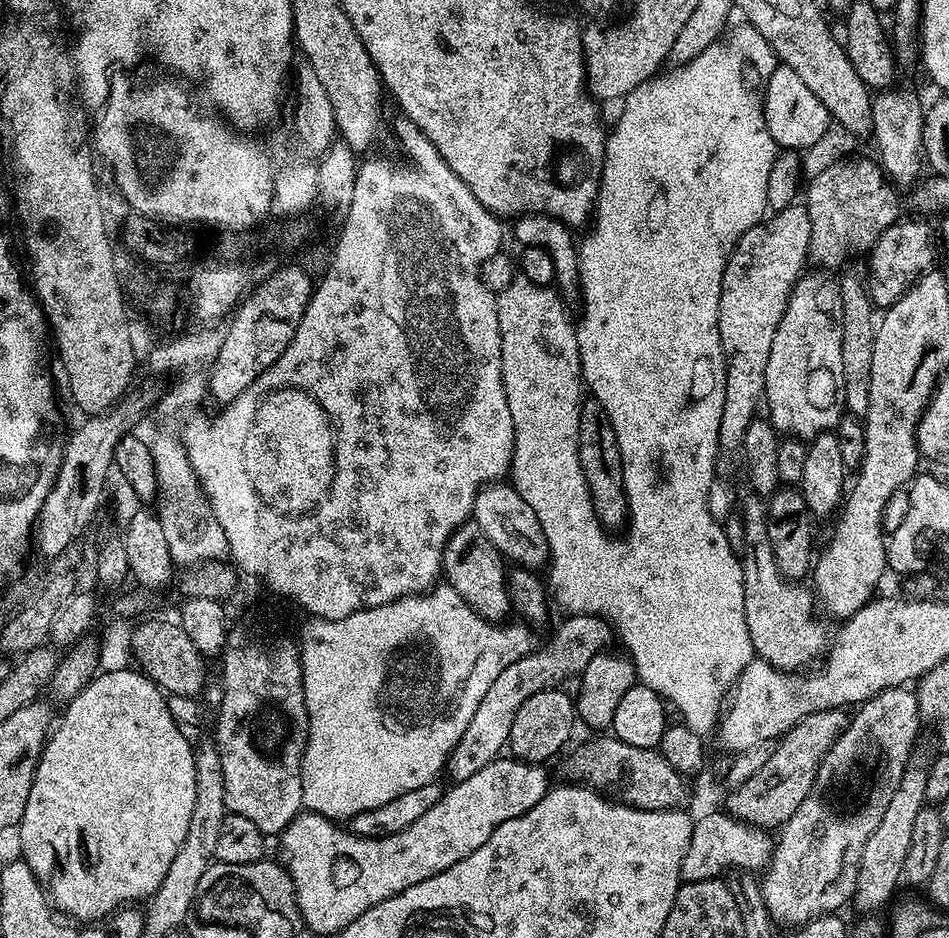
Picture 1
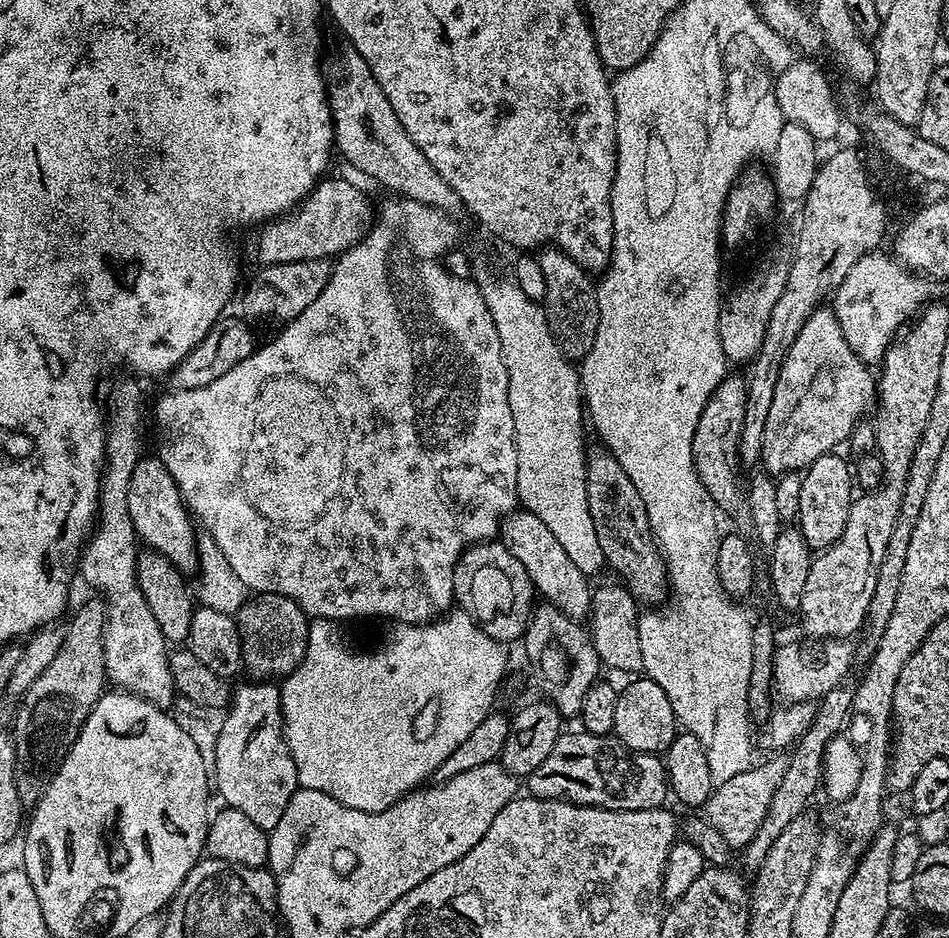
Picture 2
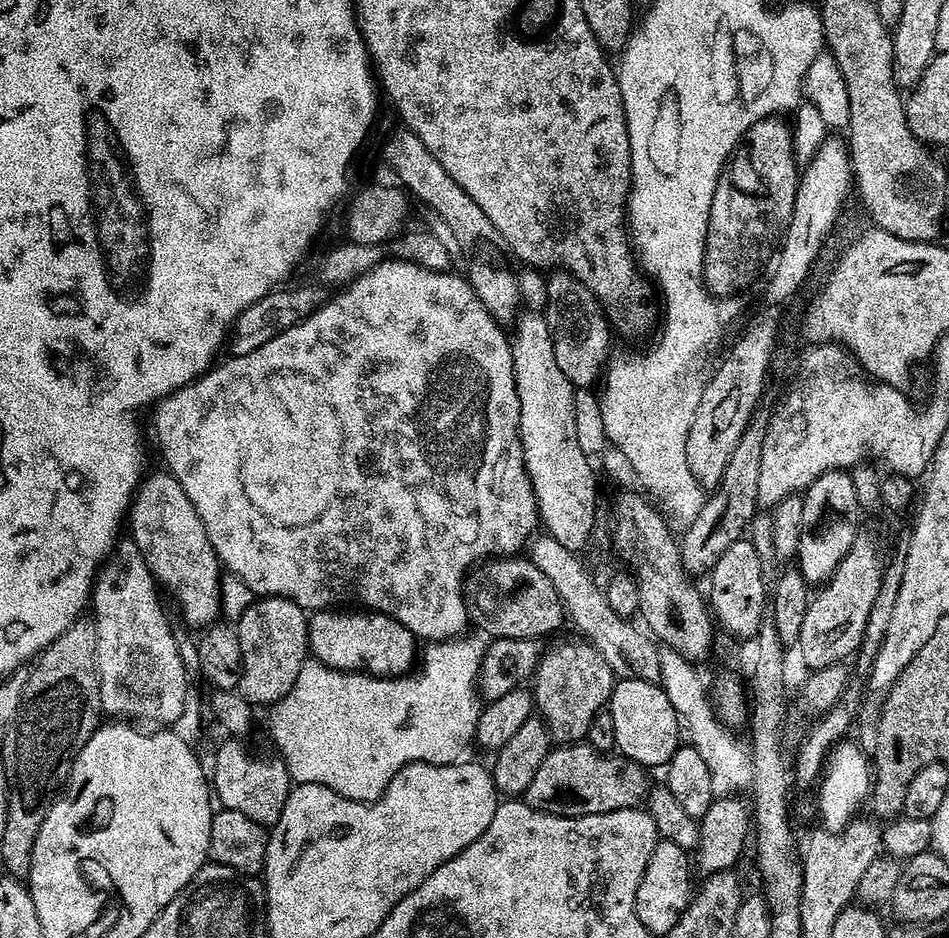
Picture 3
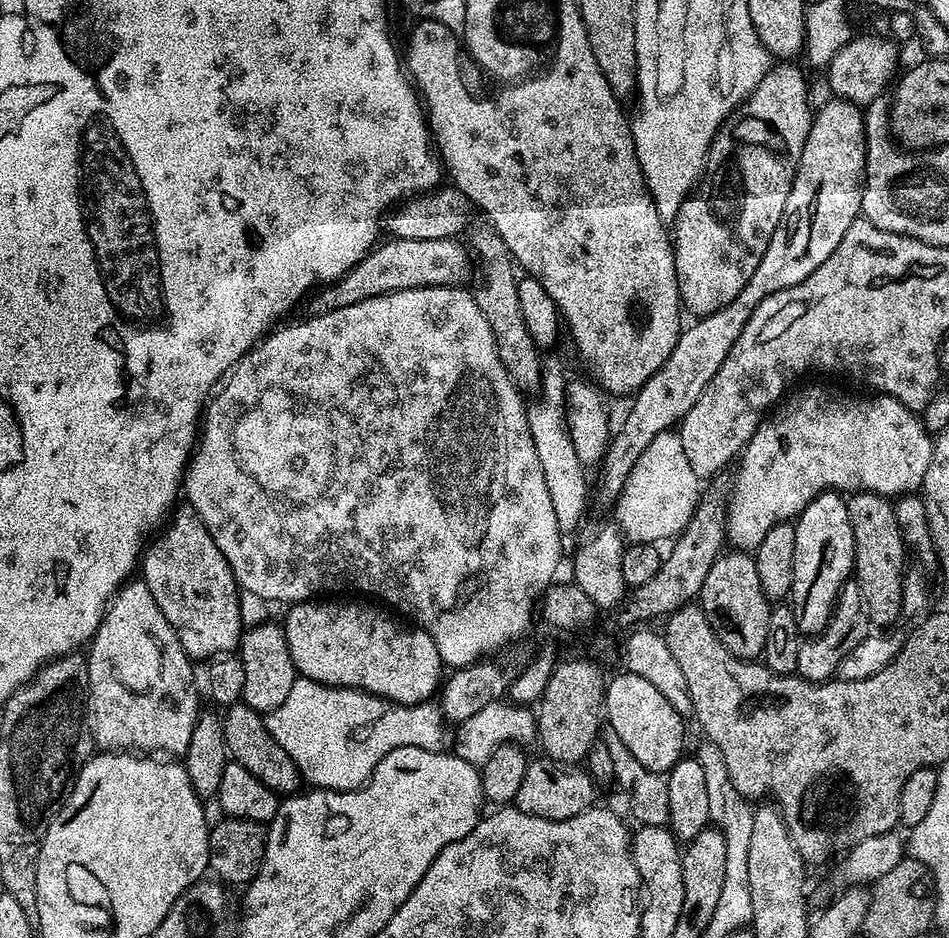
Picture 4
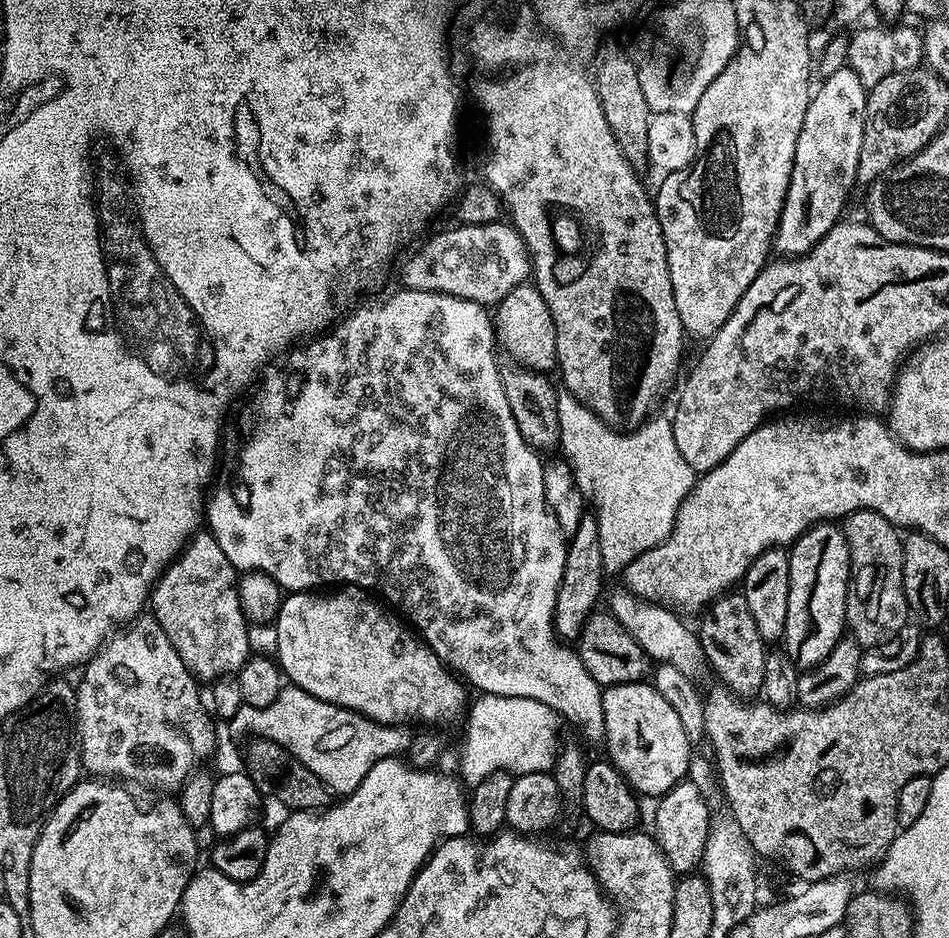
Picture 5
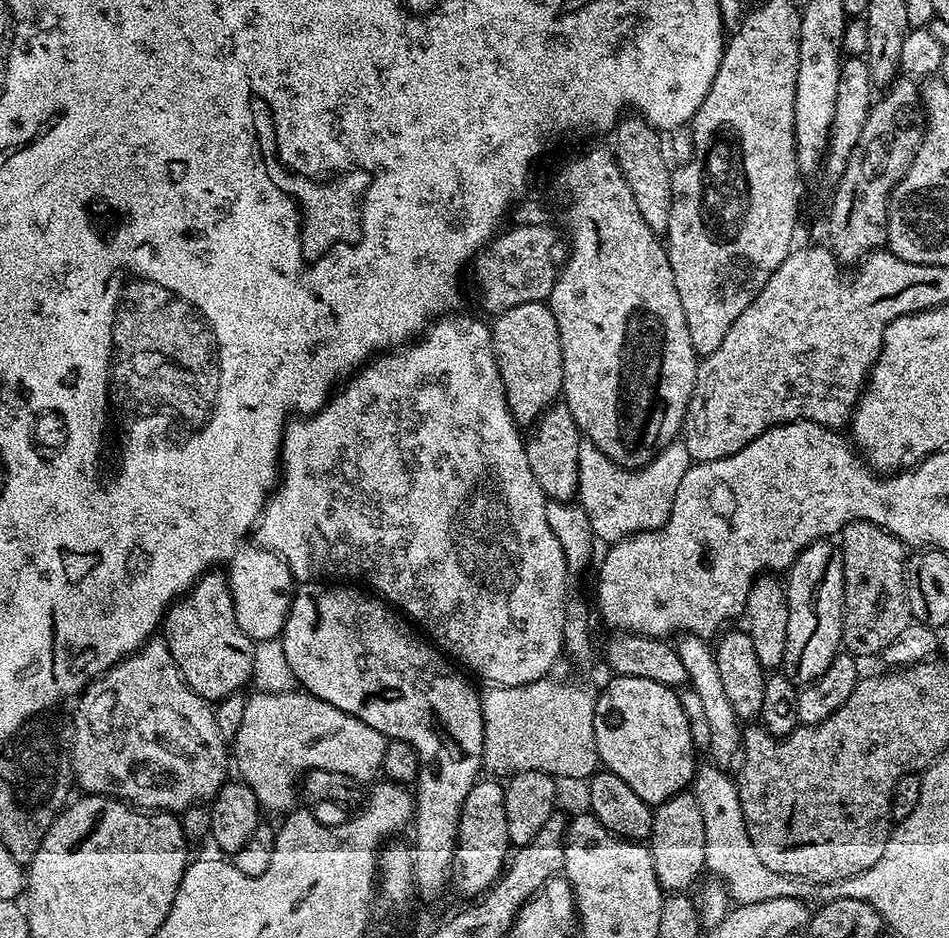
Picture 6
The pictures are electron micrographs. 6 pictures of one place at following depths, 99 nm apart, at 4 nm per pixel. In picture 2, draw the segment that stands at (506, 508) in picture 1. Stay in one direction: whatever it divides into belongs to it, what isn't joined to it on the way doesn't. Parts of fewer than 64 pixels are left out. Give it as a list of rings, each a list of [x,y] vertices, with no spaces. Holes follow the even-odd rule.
[[[527,510],[509,513],[501,521],[498,536],[510,554],[525,566],[532,584],[543,599],[573,620],[580,622],[591,615],[594,592],[592,586],[589,586],[591,583],[588,577],[571,561],[566,550],[559,545],[558,538],[547,529],[546,524],[537,515]]]

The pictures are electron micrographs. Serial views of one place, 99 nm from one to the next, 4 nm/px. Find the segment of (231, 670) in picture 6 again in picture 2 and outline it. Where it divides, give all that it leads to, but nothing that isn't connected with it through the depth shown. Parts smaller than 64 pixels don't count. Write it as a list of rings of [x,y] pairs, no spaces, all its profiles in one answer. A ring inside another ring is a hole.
[[[144,456],[136,464],[134,472],[131,474],[130,488],[127,491],[127,512],[130,514],[132,523],[134,523],[137,537],[143,543],[145,540],[146,543],[144,544],[149,549],[156,549],[157,552],[164,555],[183,574],[195,573],[197,571],[196,538],[198,532],[197,529],[192,529],[194,522],[180,493],[180,488],[174,482],[173,475],[166,470],[165,464],[160,461],[159,457],[152,456],[152,458],[148,458],[148,456]]]

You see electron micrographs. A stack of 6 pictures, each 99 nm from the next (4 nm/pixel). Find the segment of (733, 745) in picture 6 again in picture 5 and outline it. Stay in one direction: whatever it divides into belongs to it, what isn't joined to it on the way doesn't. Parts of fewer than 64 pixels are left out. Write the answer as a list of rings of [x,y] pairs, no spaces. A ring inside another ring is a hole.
[[[620,586],[611,594],[608,610],[651,659],[676,666],[680,672],[693,678],[699,677],[702,668],[705,669],[703,646],[697,631],[693,627],[688,628],[679,618],[680,614],[671,607],[657,601],[644,600],[627,587]]]

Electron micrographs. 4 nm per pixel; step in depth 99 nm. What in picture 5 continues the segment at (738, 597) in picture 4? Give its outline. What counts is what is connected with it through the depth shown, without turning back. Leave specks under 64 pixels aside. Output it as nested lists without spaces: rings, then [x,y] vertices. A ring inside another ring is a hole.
[[[726,592],[709,605],[709,618],[698,626],[707,665],[718,674],[719,680],[733,693],[750,698],[763,689],[762,675],[765,670],[766,642],[758,632],[749,603],[742,592]]]

